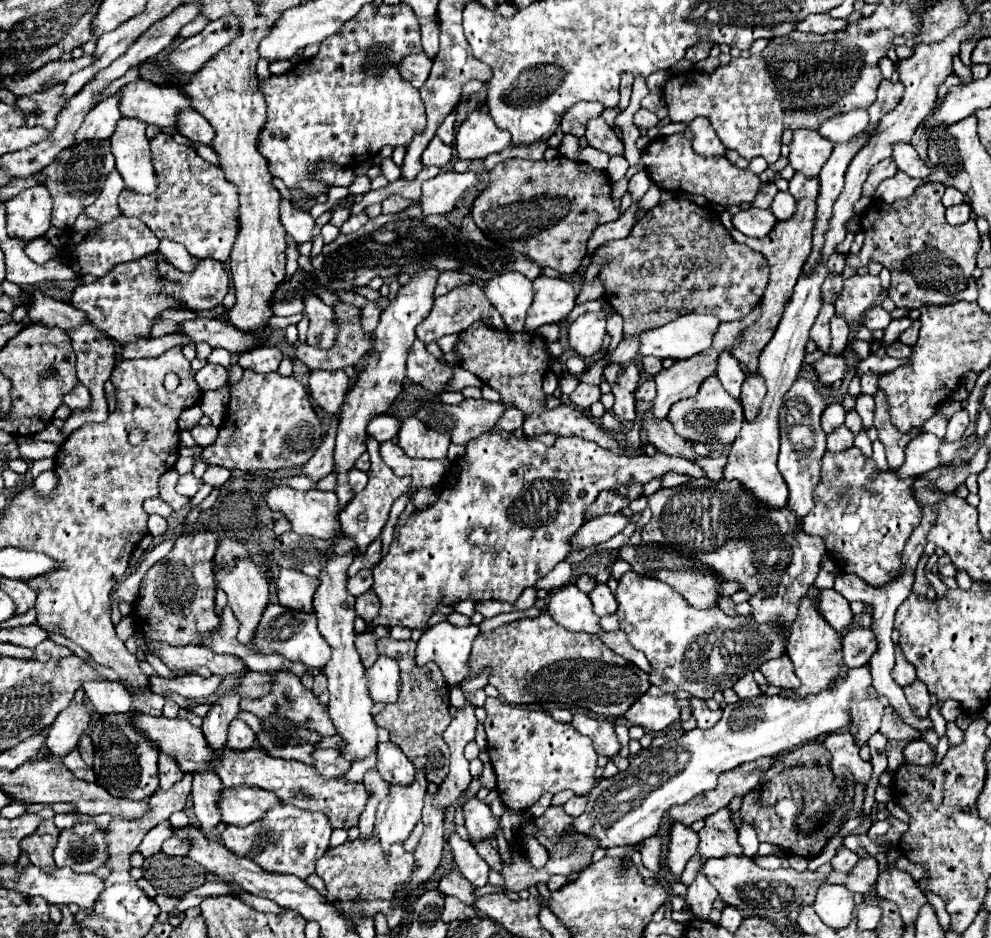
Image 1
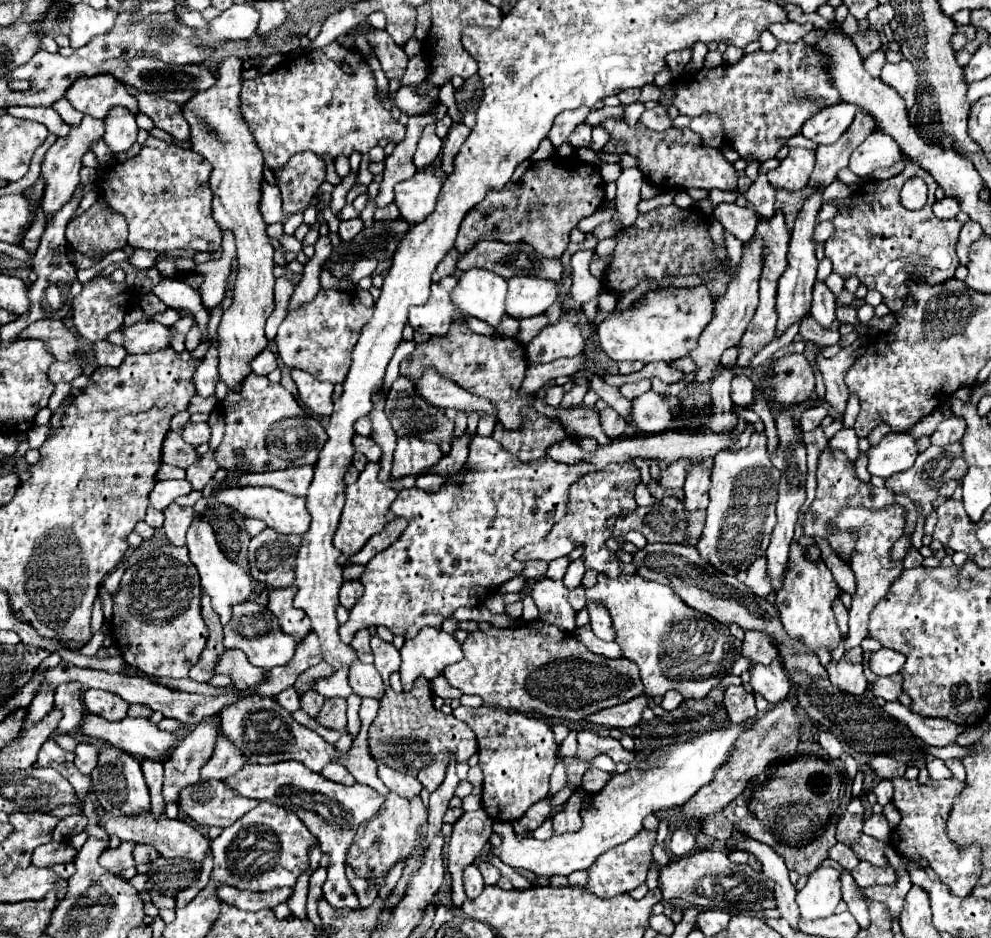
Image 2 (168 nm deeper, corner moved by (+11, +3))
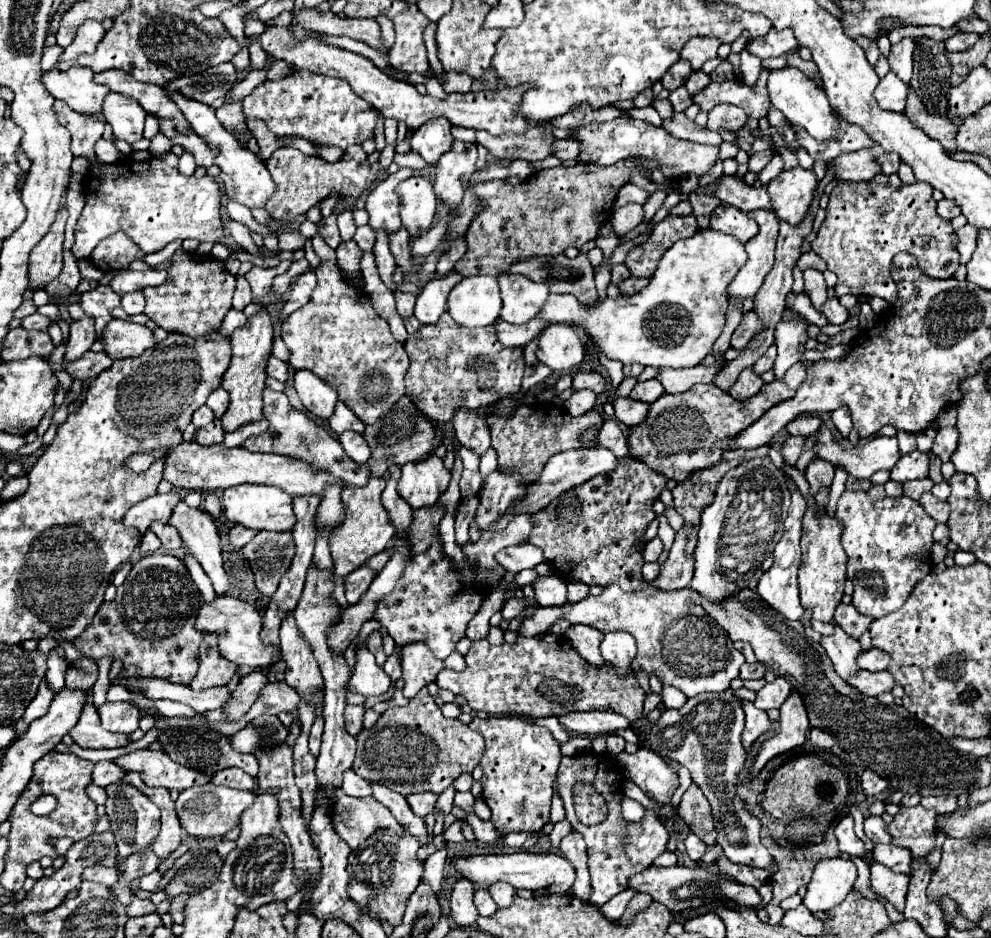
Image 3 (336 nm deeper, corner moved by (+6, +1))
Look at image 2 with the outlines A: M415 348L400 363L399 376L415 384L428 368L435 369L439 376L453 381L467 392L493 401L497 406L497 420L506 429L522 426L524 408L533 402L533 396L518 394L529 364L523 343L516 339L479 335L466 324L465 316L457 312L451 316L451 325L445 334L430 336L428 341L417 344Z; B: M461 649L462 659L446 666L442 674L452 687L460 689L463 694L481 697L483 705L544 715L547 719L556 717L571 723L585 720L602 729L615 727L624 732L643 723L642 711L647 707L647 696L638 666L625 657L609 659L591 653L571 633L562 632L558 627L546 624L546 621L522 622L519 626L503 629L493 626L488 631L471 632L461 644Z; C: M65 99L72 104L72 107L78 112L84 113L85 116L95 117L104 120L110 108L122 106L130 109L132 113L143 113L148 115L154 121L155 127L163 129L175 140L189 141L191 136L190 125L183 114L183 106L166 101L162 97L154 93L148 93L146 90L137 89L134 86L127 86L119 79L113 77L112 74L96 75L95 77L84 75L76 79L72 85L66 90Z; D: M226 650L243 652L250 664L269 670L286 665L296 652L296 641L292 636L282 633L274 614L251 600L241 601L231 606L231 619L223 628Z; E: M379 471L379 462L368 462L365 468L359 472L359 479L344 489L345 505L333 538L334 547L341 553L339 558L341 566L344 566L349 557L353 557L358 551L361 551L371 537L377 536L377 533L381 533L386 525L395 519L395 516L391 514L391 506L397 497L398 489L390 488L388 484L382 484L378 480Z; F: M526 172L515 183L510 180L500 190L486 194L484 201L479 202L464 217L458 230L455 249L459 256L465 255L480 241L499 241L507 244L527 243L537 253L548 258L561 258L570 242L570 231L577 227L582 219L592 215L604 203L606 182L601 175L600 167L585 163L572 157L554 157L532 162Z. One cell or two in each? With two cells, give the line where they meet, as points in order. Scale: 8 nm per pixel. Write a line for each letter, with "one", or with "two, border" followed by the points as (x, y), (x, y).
A: one
B: two, border (644, 694), (639, 694), (625, 702), (602, 708), (599, 711), (591, 712), (585, 719)
C: two, border (127, 86), (126, 90), (134, 97), (139, 111)
D: one
E: one
F: one

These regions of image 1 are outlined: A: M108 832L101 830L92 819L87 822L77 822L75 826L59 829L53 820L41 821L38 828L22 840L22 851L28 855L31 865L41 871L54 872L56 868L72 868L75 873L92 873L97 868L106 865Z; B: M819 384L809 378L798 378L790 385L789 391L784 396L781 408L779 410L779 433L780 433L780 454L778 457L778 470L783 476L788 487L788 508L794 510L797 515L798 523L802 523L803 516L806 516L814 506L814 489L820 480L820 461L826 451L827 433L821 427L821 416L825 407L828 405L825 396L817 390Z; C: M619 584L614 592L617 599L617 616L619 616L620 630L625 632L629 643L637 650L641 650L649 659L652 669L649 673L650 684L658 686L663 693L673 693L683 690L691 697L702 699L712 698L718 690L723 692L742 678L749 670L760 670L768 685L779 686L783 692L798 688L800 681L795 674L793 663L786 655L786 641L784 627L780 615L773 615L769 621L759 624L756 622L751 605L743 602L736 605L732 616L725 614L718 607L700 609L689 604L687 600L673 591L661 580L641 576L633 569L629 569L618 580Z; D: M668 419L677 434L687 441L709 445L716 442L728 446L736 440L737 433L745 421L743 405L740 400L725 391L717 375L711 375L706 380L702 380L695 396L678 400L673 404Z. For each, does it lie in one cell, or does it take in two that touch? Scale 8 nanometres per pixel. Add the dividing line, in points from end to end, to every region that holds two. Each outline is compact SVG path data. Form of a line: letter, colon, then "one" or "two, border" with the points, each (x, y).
A: two, border (60, 829), (52, 851), (52, 858), (56, 867)
B: one
C: two, border (785, 655), (769, 658), (759, 668)
D: one

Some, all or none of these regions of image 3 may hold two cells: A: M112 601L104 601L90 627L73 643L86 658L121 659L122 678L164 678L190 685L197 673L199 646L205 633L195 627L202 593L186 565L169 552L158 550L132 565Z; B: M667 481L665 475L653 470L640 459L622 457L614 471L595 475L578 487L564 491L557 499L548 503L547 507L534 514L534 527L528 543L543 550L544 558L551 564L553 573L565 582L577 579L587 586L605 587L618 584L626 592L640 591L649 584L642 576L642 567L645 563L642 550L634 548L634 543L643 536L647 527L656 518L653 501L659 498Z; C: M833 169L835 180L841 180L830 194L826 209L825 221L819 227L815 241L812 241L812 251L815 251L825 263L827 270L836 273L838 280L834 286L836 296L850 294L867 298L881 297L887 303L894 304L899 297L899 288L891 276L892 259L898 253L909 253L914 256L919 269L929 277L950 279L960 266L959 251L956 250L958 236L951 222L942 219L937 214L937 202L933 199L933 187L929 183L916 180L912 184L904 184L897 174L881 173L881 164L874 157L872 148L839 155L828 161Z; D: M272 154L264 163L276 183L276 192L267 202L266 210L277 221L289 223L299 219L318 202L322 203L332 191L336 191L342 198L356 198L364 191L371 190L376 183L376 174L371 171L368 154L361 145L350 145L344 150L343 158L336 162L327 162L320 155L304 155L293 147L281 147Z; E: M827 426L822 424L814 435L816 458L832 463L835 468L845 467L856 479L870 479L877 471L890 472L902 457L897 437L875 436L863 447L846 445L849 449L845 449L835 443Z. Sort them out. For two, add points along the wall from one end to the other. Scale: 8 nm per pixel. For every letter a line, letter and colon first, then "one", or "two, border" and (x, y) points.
A: one
B: one
C: two, border (880, 172), (865, 181), (841, 181)
D: one
E: one

